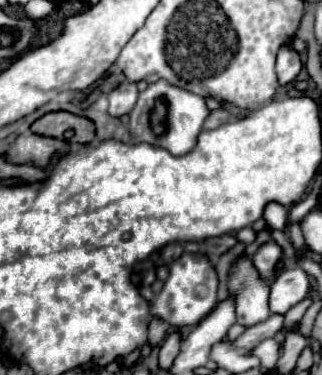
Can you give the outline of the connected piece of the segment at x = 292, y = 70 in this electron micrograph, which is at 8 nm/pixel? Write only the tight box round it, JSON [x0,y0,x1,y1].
[276,44,302,86]

